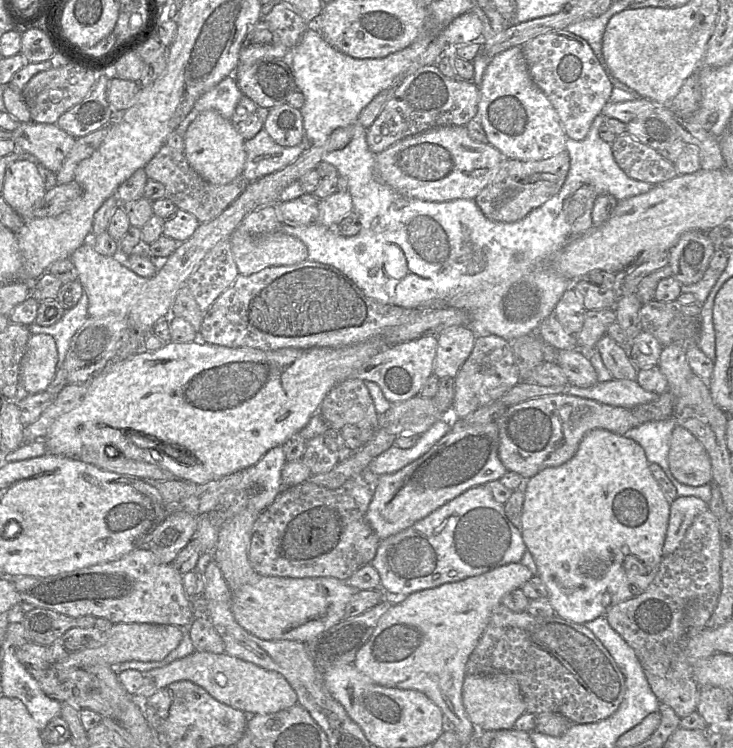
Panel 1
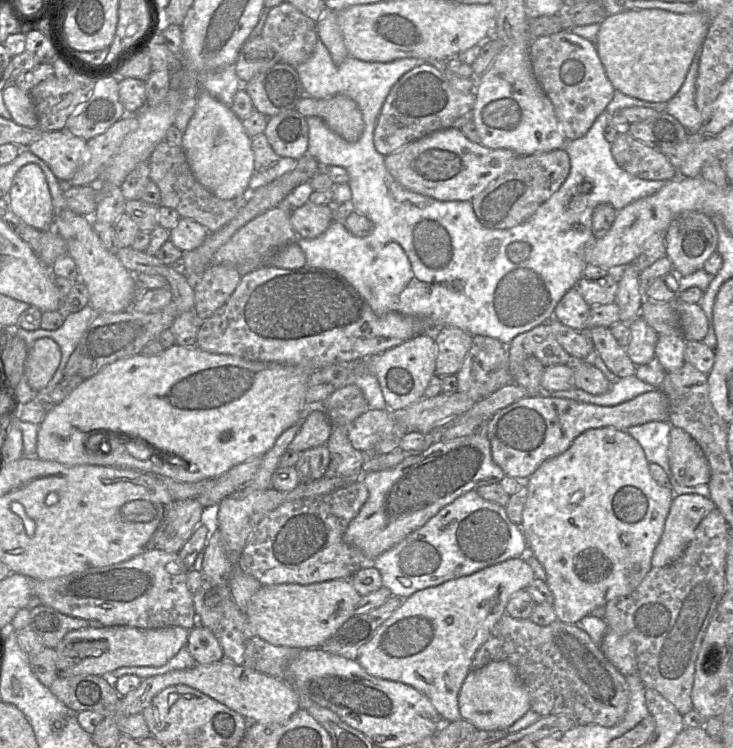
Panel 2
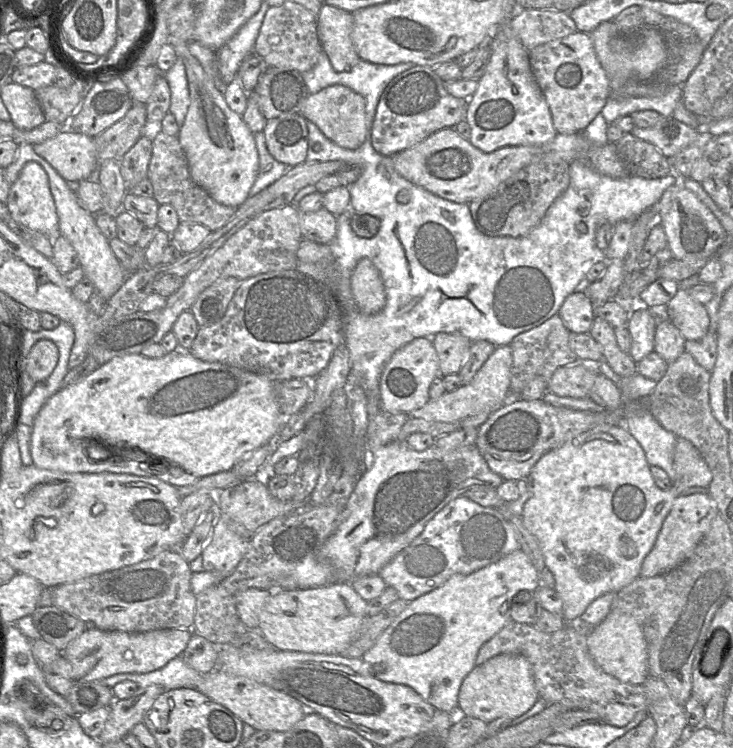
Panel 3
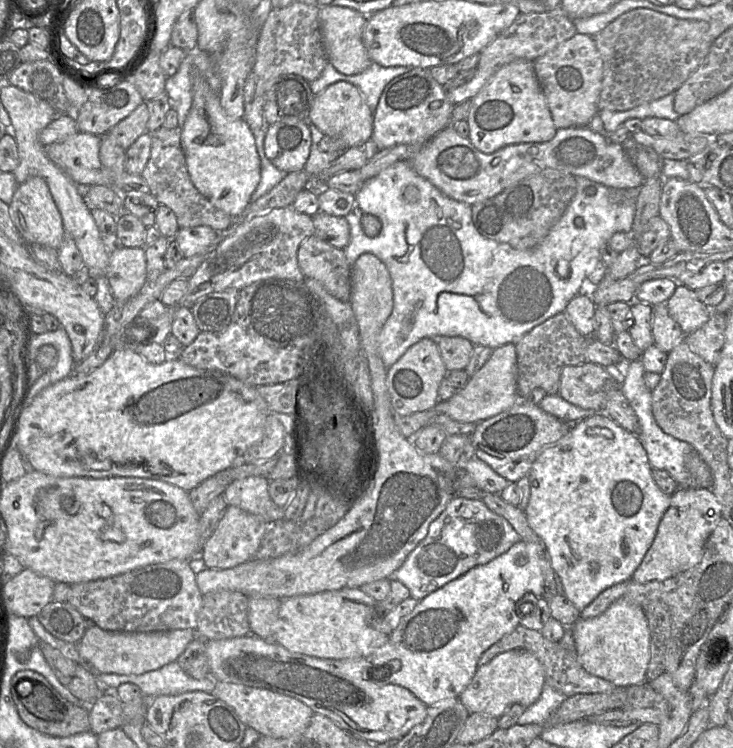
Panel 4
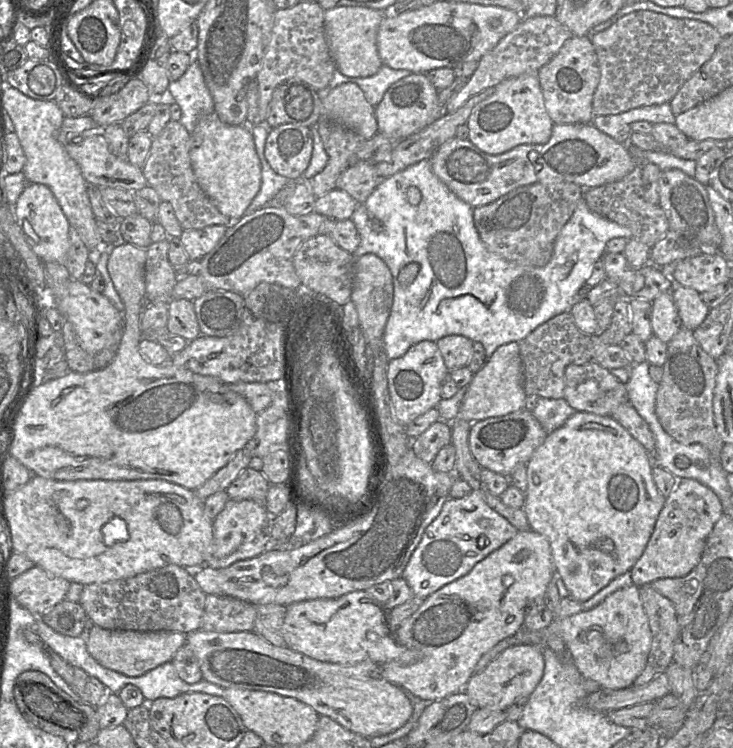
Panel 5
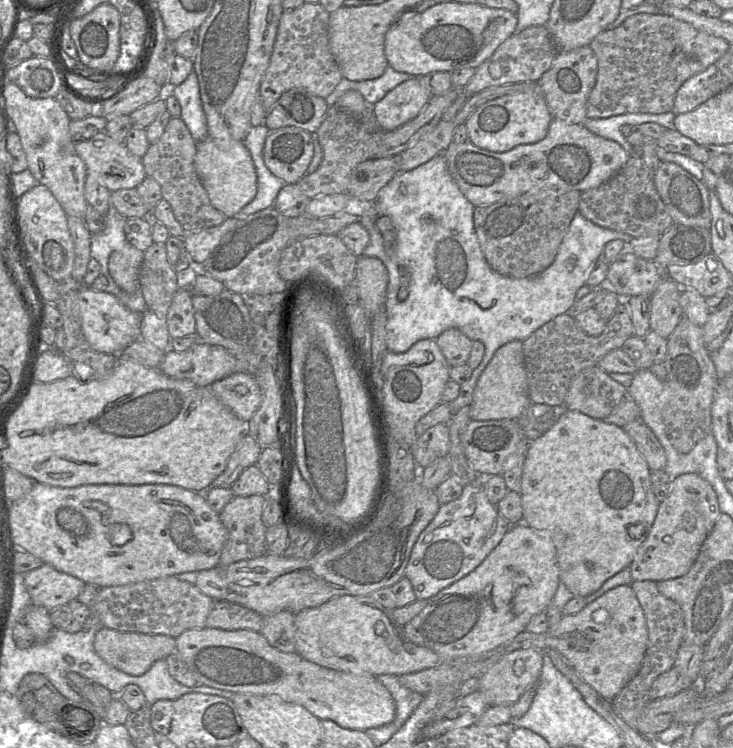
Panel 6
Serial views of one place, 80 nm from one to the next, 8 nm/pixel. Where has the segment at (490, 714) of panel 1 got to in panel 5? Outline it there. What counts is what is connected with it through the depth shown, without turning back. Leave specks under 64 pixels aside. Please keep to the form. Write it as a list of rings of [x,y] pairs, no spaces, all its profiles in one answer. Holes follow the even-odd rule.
[[[516,645],[507,648],[481,672],[474,673],[462,689],[478,709],[489,708],[505,711],[523,697],[529,697],[544,673],[544,657],[540,646]]]

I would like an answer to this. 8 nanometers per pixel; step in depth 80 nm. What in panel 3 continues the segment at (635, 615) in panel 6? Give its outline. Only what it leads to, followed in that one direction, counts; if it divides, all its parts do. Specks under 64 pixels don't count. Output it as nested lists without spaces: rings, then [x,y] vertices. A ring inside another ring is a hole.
[[[610,611],[606,618],[587,634],[587,647],[597,666],[623,683],[643,685],[650,676],[646,639],[637,621],[626,613]]]

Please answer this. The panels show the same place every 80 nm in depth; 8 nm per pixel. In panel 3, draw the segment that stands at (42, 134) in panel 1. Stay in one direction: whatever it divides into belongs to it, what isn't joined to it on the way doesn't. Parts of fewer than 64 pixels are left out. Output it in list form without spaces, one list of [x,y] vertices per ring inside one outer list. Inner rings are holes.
[[[65,128],[57,136],[33,145],[66,181],[88,180],[96,175],[99,159],[94,138]]]

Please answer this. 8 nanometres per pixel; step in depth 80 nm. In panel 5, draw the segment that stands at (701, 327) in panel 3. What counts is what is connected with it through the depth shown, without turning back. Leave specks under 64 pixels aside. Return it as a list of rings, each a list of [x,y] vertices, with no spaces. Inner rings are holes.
[[[674,284],[672,296],[682,327],[694,331],[705,320],[710,309],[702,301],[700,294],[692,288]]]

